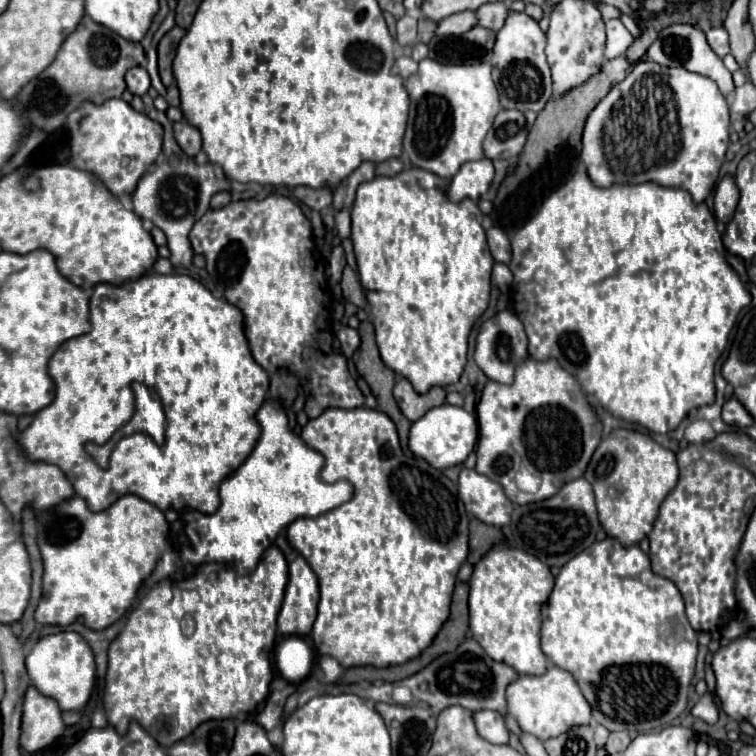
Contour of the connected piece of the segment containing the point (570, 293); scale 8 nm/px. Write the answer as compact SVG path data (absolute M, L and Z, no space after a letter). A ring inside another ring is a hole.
M577 170L559 190L555 190L549 198L543 200L543 206L537 210L533 218L511 234L510 242L512 259L509 268L515 276L513 310L517 312L517 316L525 326L525 332L529 336L529 354L535 360L557 358L567 372L579 378L585 392L593 394L601 402L601 406L609 408L615 416L627 422L637 422L657 434L667 434L675 430L689 408L713 404L715 360L721 357L723 350L726 349L729 333L737 320L737 314L743 306L750 304L751 294L743 286L739 274L729 266L723 252L723 242L717 230L715 216L711 214L705 202L695 204L691 194L687 194L687 190L665 188L655 182L615 184L609 188L599 188L591 182L591 178L587 178L585 170Z

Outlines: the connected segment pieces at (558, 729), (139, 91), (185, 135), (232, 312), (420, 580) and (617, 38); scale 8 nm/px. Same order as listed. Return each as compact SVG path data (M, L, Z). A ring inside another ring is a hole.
M549 666L541 676L517 676L507 686L507 710L519 722L523 732L537 736L539 740L555 738L573 726L591 722L591 708L583 698L575 678L559 666Z
M137 66L137 68L131 68L127 74L125 74L125 82L127 82L127 88L137 94L137 96L143 96L147 90L149 90L149 74L145 68Z
M179 120L175 122L175 140L179 142L181 150L187 156L195 156L201 150L201 134L199 130L195 130L195 126L191 126L187 120Z
M147 274L147 276L141 276L137 280L129 280L129 282L123 282L119 286L115 284L97 284L93 295L89 303L90 309L90 323L93 328L89 334L83 334L83 336L77 336L77 338L71 338L67 342L63 342L59 346L59 350L53 354L53 358L49 360L49 374L51 378L55 380L57 384L57 394L55 394L55 400L43 408L41 412L37 412L35 420L17 434L17 444L19 448L27 454L29 460L39 460L39 462L47 462L47 464L55 464L63 470L64 474L67 474L69 482L73 484L75 488L75 494L85 498L89 510L93 512L99 512L99 510L105 510L107 506L111 506L117 498L121 498L123 494L135 494L147 502L151 502L153 506L157 506L159 510L199 510L203 514L213 514L217 508L219 508L219 484L223 482L223 478L227 478L229 474L233 474L243 462L245 458L251 454L257 438L259 438L259 432L261 432L261 426L259 422L255 422L255 414L257 410L261 408L263 400L265 400L265 394L269 390L269 376L267 372L251 358L251 350L249 350L249 344L247 344L247 338L243 334L243 314L239 308L231 306L227 300L219 300L215 298L201 282L193 280L191 276L185 276L185 274ZM131 382L141 382L155 390L163 402L163 410L165 410L165 416L167 416L167 430L165 430L165 444L163 446L157 446L155 442L151 442L145 434L133 434L133 436L127 436L127 438L121 438L113 450L113 456L109 460L109 468L101 468L95 464L95 460L85 452L85 442L94 442L96 444L105 444L113 432L117 428L121 428L123 424L127 424L127 420L131 418L133 410L135 410L135 402L133 402L133 390L131 390Z
M327 408L323 414L319 414L317 418L311 418L303 432L301 432L303 440L317 452L321 452L325 456L325 466L321 468L321 480L323 482L337 482L337 480L349 480L355 486L355 494L349 502L341 504L339 508L333 508L321 516L315 518L297 518L295 522L289 524L287 528L287 540L289 544L309 562L309 566L313 568L313 572L319 578L319 590L321 590L321 600L319 600L319 614L317 620L313 624L315 628L315 648L319 654L327 654L333 656L341 662L341 666L393 666L393 664L403 664L415 656L419 656L435 638L435 634L439 632L439 628L443 626L443 622L449 618L449 604L451 604L451 592L455 588L455 578L459 572L459 566L465 562L467 558L467 538L469 538L469 520L463 508L463 502L457 494L455 484L441 472L435 470L433 466L429 466L423 460L415 460L415 458L407 458L401 452L399 446L399 436L395 430L395 424L387 418L387 414L379 412L379 410L371 410L371 408L353 408L353 410L343 410L343 408Z
M619 18L609 20L607 22L607 48L605 48L605 56L607 58L617 58L619 54L623 54L631 44L633 44L633 36L629 34L629 30L623 26L623 22Z

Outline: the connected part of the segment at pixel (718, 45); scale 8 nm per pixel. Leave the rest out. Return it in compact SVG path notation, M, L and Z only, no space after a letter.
M723 26L707 30L707 42L717 56L723 58L725 54L729 54L729 36L727 36L727 30Z

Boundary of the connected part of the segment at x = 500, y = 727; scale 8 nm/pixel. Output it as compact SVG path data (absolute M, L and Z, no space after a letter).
M479 710L473 714L473 722L477 726L477 732L493 742L493 744L507 744L509 740L509 732L505 728L505 722L503 722L503 716L495 710Z

